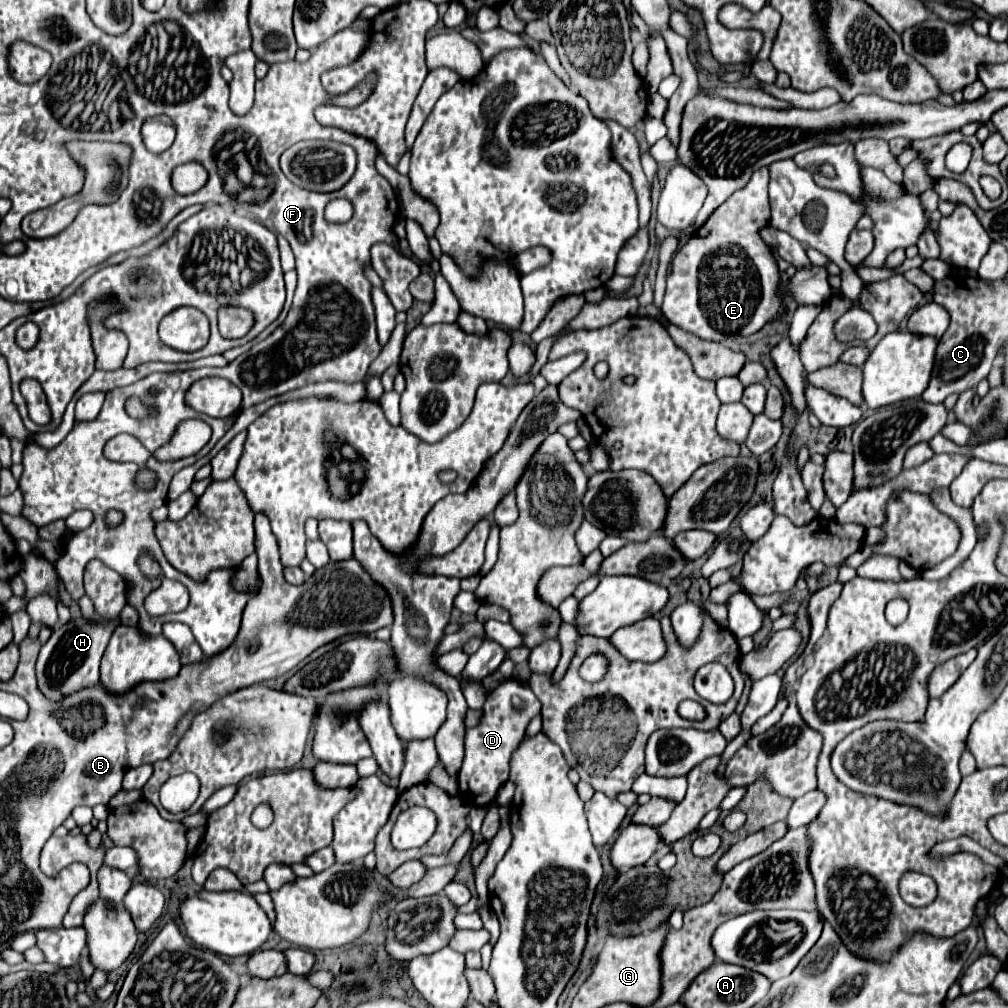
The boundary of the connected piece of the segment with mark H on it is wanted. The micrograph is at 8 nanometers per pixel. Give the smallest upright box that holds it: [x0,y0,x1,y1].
[36,617,120,701]

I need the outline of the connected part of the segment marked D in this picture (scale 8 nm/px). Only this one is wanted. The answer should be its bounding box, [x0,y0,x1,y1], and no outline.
[458,679,540,807]

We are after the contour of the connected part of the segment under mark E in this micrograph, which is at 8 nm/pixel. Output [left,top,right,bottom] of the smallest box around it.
[662,167,788,341]

